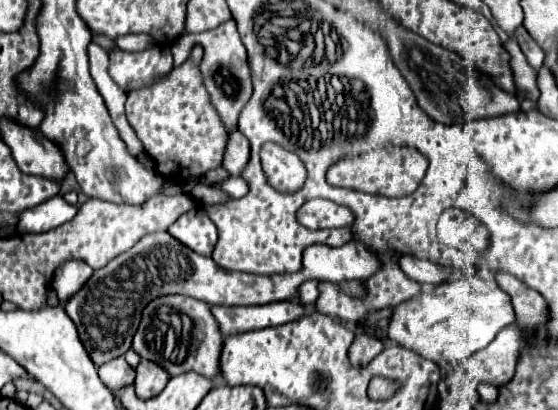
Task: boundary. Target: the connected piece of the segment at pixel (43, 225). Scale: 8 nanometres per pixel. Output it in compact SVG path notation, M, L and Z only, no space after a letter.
M54 195L52 199L46 199L44 203L38 203L32 209L24 209L18 215L18 231L24 233L50 231L58 225L72 221L76 213L78 213L76 205L66 203L62 195Z

